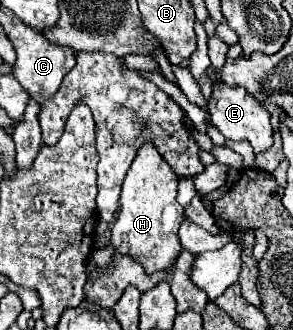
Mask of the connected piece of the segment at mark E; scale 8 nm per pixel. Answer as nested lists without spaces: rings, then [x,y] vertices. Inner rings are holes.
[[[214,83],[214,91],[208,99],[208,113],[210,113],[210,121],[214,127],[220,129],[220,133],[226,137],[226,139],[232,139],[232,141],[242,141],[242,139],[248,139],[250,145],[254,147],[254,153],[260,153],[264,149],[268,149],[272,145],[272,127],[270,127],[270,113],[244,89],[244,87],[226,87],[226,83]]]

